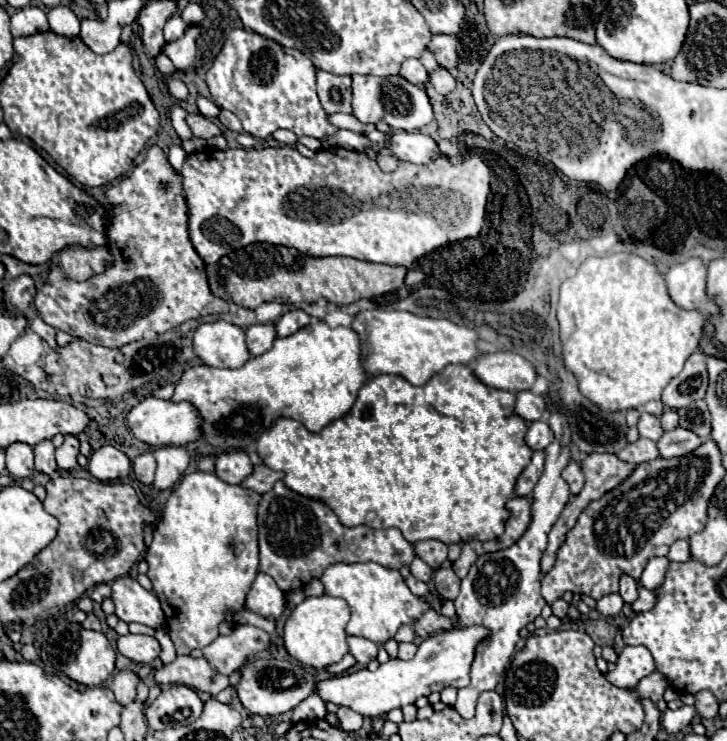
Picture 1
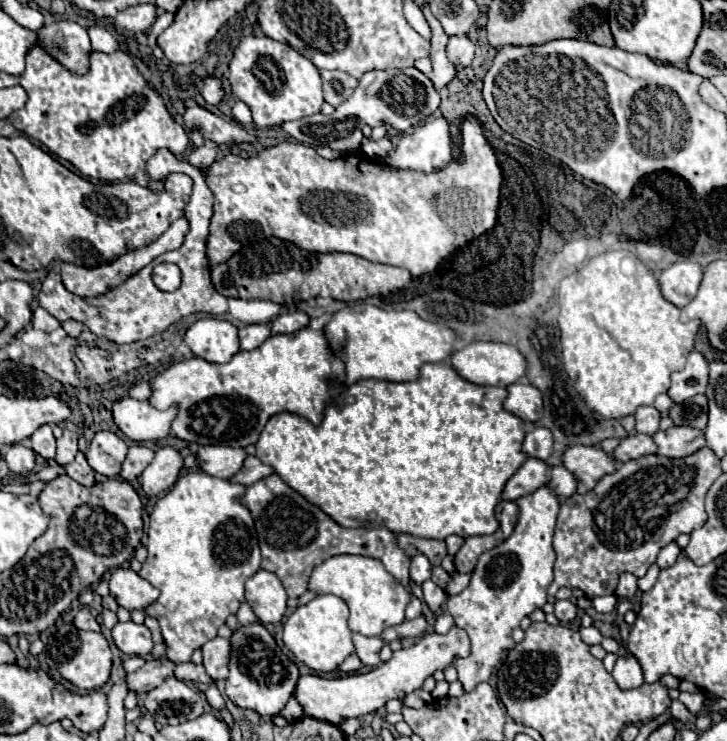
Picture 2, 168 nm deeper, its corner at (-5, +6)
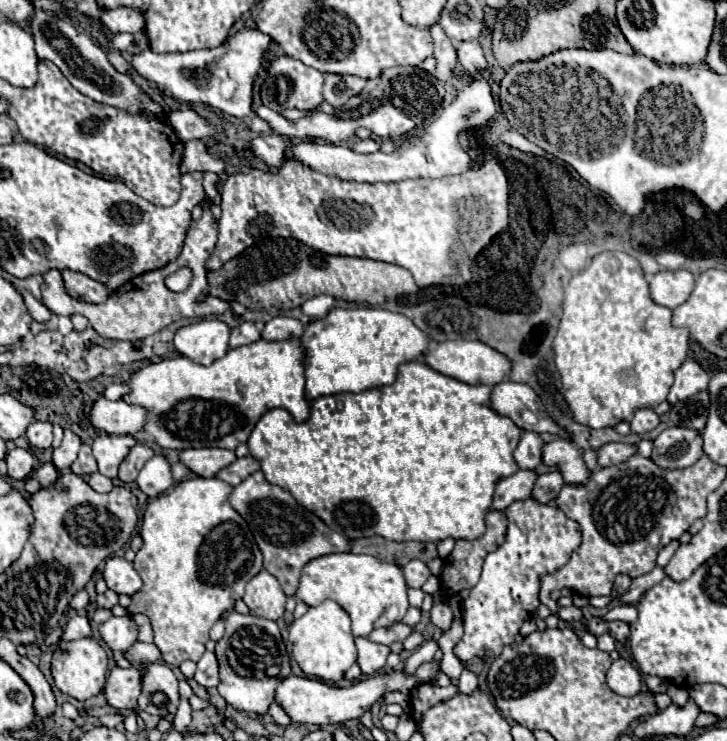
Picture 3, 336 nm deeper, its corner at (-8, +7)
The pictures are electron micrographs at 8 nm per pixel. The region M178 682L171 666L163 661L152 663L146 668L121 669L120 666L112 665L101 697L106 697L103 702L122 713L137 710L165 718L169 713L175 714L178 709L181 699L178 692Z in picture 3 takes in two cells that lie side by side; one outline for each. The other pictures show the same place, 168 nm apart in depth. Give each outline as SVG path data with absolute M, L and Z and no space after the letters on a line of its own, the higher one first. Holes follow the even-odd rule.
M161 661L148 665L141 680L137 711L160 718L167 717L169 713L175 714L181 699L178 682L169 664Z
M112 665L101 695L102 698L106 697L103 702L122 713L137 710L144 671L145 668L121 669L120 666Z

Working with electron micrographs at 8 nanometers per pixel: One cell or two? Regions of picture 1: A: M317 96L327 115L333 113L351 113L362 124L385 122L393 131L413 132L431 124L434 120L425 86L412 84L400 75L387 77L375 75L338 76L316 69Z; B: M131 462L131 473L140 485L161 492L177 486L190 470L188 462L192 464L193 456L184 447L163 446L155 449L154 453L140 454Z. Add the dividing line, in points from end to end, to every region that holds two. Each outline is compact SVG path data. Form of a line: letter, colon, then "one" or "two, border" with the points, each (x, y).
A: two, border (351, 77), (351, 95), (351, 112)
B: two, border (153, 453), (156, 465), (153, 479), (149, 486)

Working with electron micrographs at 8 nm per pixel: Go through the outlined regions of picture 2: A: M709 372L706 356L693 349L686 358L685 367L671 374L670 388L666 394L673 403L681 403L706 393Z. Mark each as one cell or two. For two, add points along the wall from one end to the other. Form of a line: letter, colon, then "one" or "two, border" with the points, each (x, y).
A: one

